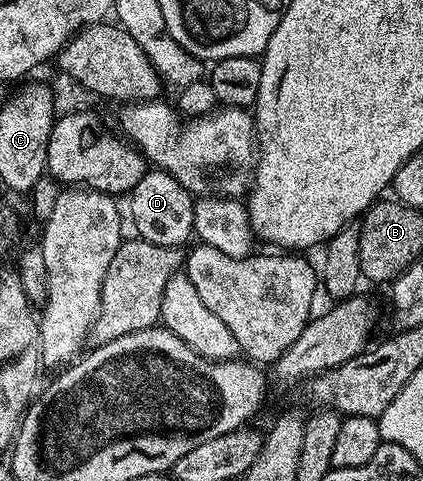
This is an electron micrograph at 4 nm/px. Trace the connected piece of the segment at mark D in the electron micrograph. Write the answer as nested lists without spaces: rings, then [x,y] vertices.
[[[151,168],[128,194],[128,217],[134,220],[133,232],[148,243],[160,243],[160,247],[185,246],[185,241],[194,237],[195,200],[195,194],[188,192],[172,175]]]

